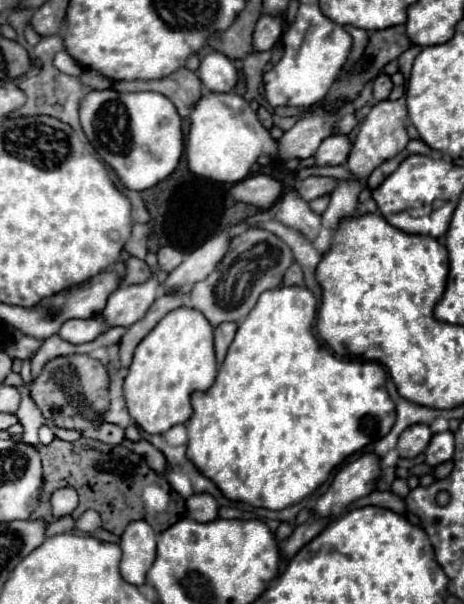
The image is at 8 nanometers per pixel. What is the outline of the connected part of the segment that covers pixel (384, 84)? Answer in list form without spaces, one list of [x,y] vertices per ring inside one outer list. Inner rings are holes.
[[[381,73],[375,81],[373,81],[373,97],[377,99],[377,101],[383,101],[383,99],[387,99],[389,97],[389,93],[391,93],[391,79],[389,79],[389,75],[385,75],[385,73]]]

